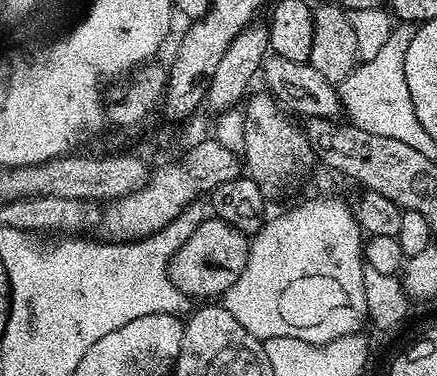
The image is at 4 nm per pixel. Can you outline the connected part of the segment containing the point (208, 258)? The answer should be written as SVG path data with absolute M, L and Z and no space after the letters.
M207 217L199 229L195 229L195 233L183 241L179 253L171 257L169 276L175 289L193 301L213 301L216 295L217 298L224 296L225 291L235 285L239 273L243 273L243 265L247 265L250 242L250 236L235 229L235 225L227 225L227 221L216 217Z

